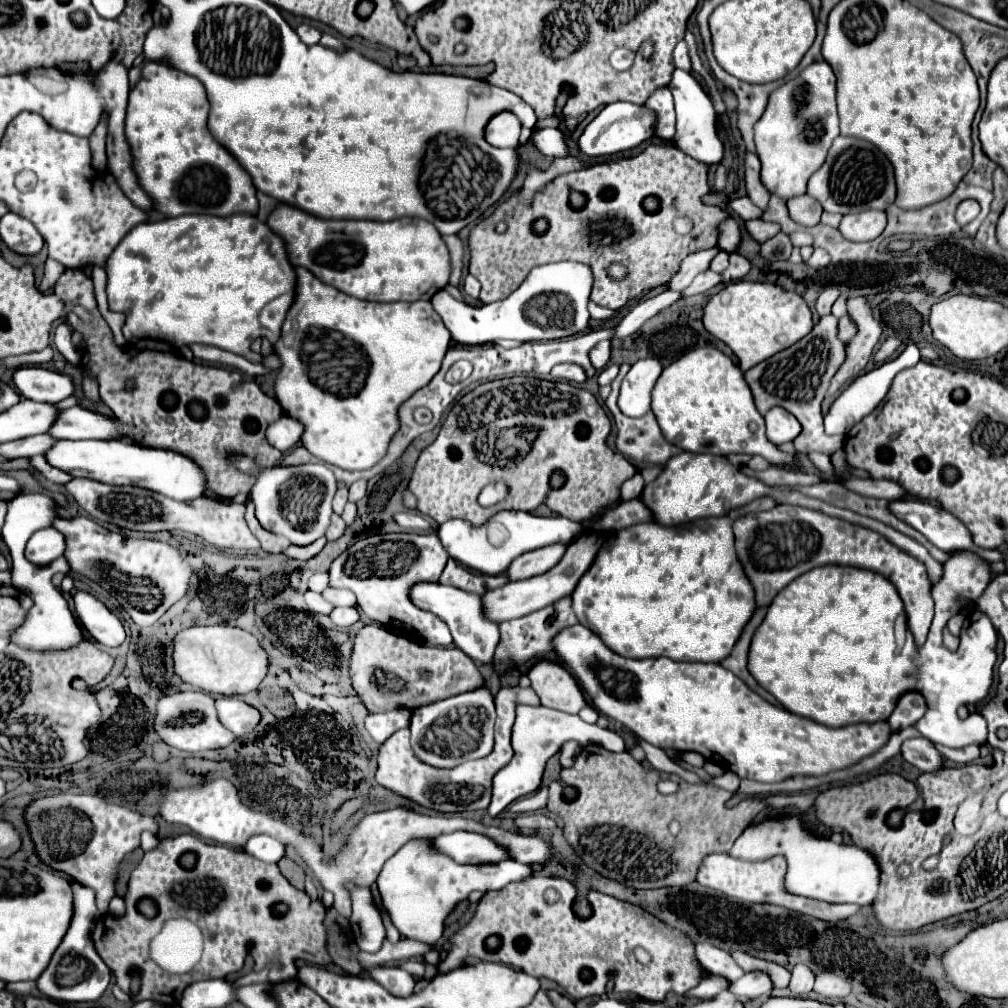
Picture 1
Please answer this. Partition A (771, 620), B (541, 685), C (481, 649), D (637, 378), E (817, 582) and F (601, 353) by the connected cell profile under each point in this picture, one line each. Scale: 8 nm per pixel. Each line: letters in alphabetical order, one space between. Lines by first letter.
A E
B
C
D
F

